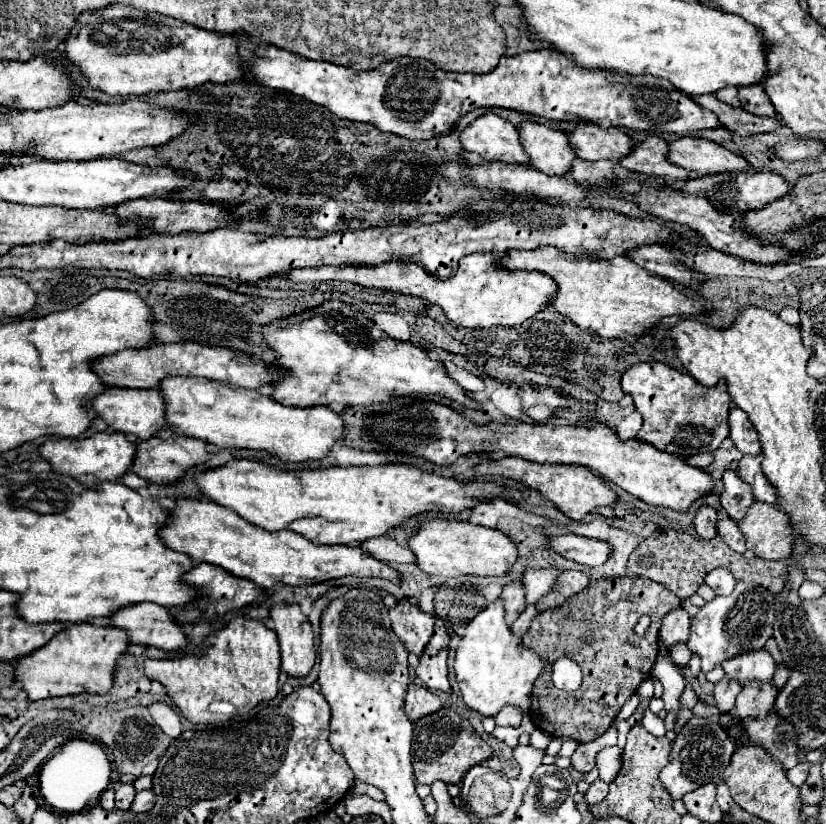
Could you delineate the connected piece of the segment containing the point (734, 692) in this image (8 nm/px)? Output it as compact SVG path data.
M724 675L724 679L720 683L716 683L714 703L720 707L722 713L726 713L726 711L730 711L734 707L734 701L736 701L740 691L742 691L740 681L730 681L728 675Z

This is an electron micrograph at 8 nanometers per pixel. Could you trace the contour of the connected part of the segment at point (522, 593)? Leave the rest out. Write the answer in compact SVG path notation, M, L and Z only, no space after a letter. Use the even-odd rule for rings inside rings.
M514 581L508 583L500 595L504 599L504 609L506 609L506 623L512 625L518 615L524 611L526 607L526 589L522 581Z

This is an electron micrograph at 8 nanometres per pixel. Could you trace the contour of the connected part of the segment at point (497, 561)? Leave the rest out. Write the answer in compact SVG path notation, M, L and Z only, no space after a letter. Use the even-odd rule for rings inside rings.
M424 519L420 527L408 537L408 545L416 555L416 565L420 571L442 577L472 575L504 575L516 561L518 553L510 539L490 527L472 525L458 519Z

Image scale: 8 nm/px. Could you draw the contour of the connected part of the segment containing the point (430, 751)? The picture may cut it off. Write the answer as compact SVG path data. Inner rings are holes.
M442 707L440 711L414 723L412 763L418 783L430 785L436 779L444 783L460 783L470 767L480 765L490 757L492 747L470 727L468 719L464 719L448 707Z

